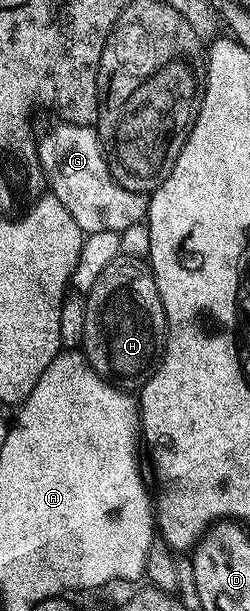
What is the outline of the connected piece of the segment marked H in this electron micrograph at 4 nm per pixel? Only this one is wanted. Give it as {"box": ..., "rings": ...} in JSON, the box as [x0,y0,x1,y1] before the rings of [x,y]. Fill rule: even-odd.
{"box":[82,255,168,387],"rings":[[[127,255],[116,257],[104,268],[102,275],[94,279],[94,287],[86,290],[84,306],[86,327],[82,352],[92,368],[102,377],[115,378],[124,387],[145,385],[164,358],[164,343],[168,340],[166,311],[162,307],[151,264]],[[116,293],[124,304],[120,313],[128,321],[116,321]]]}

